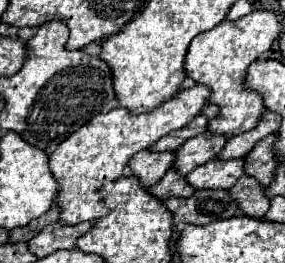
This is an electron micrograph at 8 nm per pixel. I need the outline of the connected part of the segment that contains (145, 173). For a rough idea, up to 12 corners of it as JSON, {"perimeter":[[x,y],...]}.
{"perimeter":[[144,149],[128,169],[144,187],[152,187],[170,169],[172,151]]}

